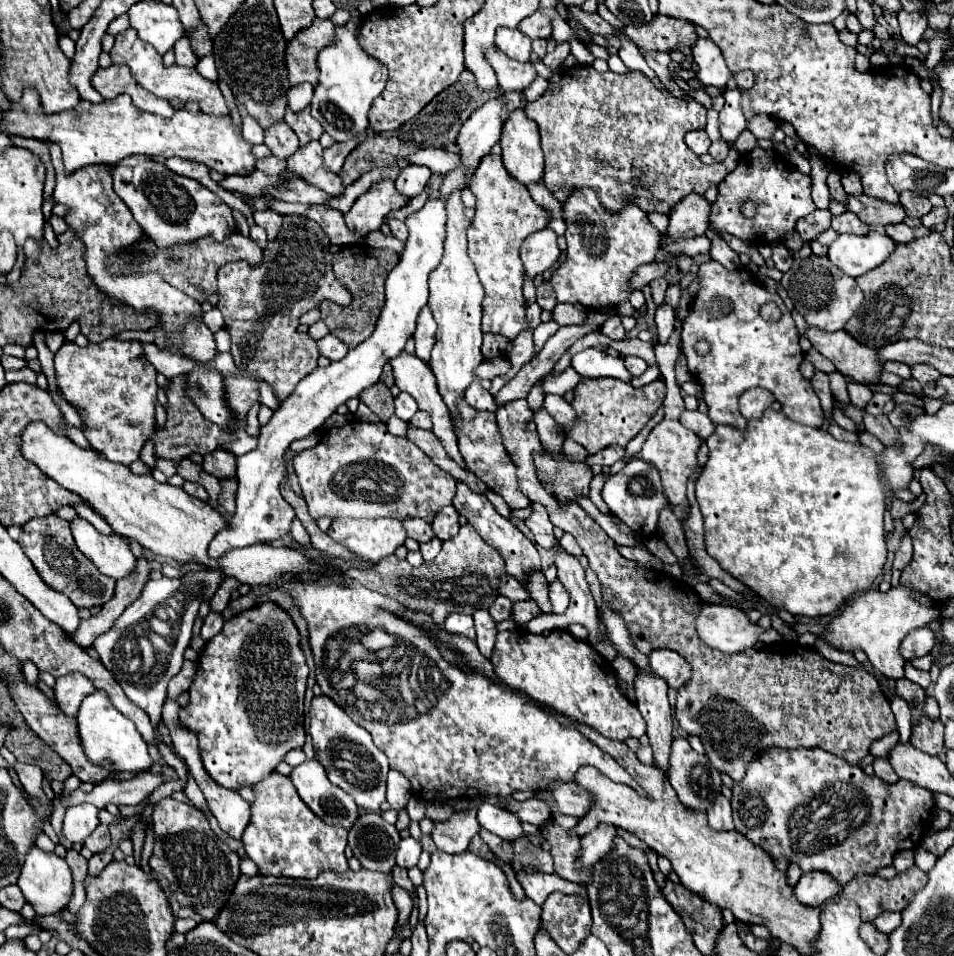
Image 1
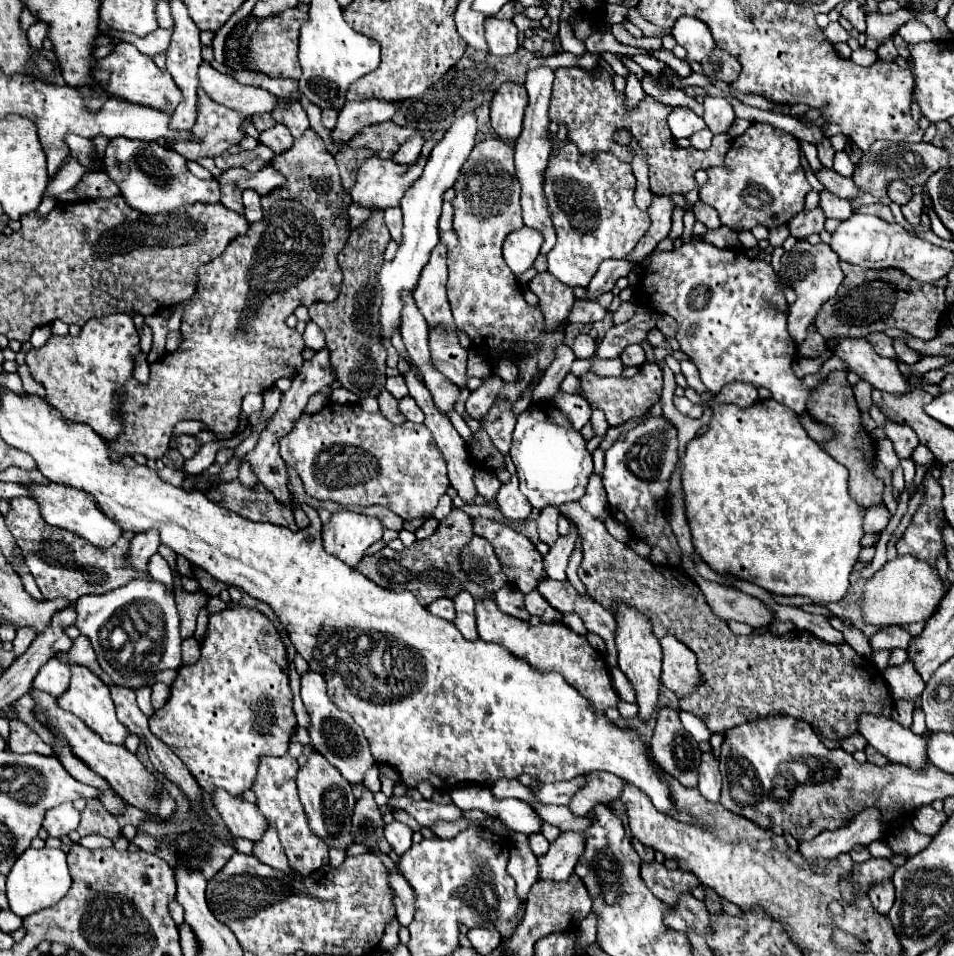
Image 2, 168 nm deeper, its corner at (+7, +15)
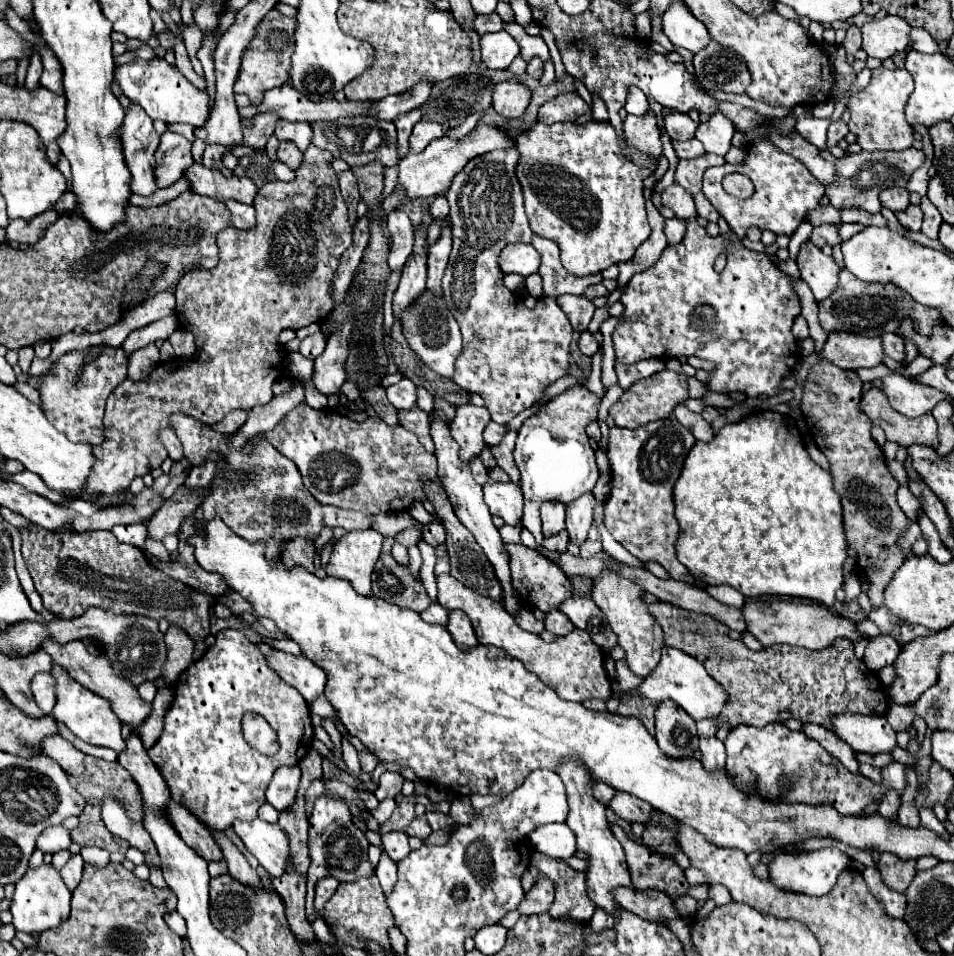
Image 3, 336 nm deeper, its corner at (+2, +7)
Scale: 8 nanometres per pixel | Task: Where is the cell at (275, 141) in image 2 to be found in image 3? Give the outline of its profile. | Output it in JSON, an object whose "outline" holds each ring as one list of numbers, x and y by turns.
{"outline":[[280,141,276,155,278,155,278,161,288,165,290,169,298,169,300,163,302,163,302,153,292,141]]}

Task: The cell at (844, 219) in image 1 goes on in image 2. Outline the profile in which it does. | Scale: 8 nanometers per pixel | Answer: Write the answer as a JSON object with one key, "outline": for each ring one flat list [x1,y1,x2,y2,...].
{"outline":[[827,189,821,191,821,199,819,199,819,207,823,209,825,217,835,217,839,221,845,221,853,215,851,203,847,199,839,199,837,195,829,193]]}

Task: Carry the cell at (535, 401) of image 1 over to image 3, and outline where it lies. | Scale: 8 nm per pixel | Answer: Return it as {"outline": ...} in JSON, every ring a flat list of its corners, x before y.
{"outline":[[534,235,532,245,542,255,542,265,540,265,538,273,542,275,542,281,544,281,544,297,558,299,568,293,582,295,590,285,602,281,602,275,592,275,592,277,580,279,580,277,572,277,570,273,564,273,564,267,560,263,560,249,554,241]]}

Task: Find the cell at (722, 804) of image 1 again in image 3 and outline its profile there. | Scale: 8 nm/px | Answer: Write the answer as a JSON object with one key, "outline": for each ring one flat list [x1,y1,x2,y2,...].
{"outline":[[702,737,700,739,700,751,702,751,702,765,706,771,722,771,726,761,726,749,724,743,716,737]]}

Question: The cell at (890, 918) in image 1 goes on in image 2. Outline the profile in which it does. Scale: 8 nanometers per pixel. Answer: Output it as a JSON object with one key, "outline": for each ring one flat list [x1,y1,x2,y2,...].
{"outline":[[883,881,883,883,875,883,869,891,867,891,873,907,879,913,889,913,893,901,895,901,895,887,891,881]]}

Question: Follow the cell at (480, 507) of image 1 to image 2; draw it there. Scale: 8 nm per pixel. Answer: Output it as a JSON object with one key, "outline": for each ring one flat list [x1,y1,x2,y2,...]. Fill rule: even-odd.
{"outline":[[477,517,473,519,473,531,479,535,479,537,485,537,493,549,495,549,495,555,499,557,499,563,501,563,501,569,503,573,507,575,507,581,511,585,515,585,521,593,531,593,539,587,539,583,543,579,547,579,547,573,543,569,543,557,537,553,535,545,519,531,515,529,509,529,497,521,489,521,489,519,483,519,483,517],[499,537,499,541,495,541]]}

